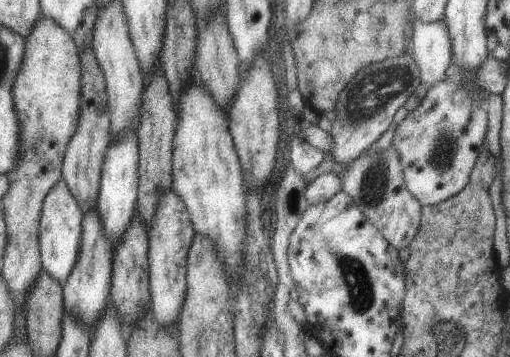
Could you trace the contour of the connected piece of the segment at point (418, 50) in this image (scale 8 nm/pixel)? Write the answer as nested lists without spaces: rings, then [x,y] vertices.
[[[444,17],[434,23],[412,24],[410,54],[418,65],[420,83],[432,87],[432,83],[444,79],[444,71],[452,63],[450,35]]]

